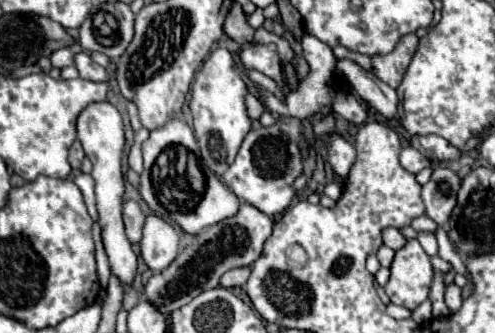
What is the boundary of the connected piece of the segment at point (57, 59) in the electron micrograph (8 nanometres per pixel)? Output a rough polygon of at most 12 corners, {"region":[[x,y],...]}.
{"region":[[57,49],[49,59],[51,67],[71,65],[73,51]]}

